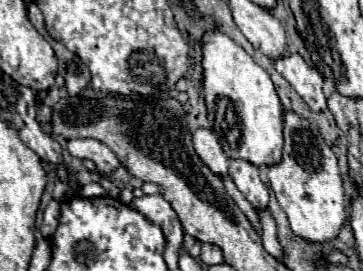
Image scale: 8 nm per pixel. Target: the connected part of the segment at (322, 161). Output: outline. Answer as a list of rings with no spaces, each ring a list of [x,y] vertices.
[[[292,112],[284,114],[284,158],[280,164],[268,168],[268,176],[270,176],[270,188],[274,190],[276,200],[286,212],[290,228],[298,238],[310,244],[324,244],[340,234],[340,228],[346,224],[346,196],[336,156],[324,142],[324,138],[310,126],[310,122],[306,122],[298,114]]]

